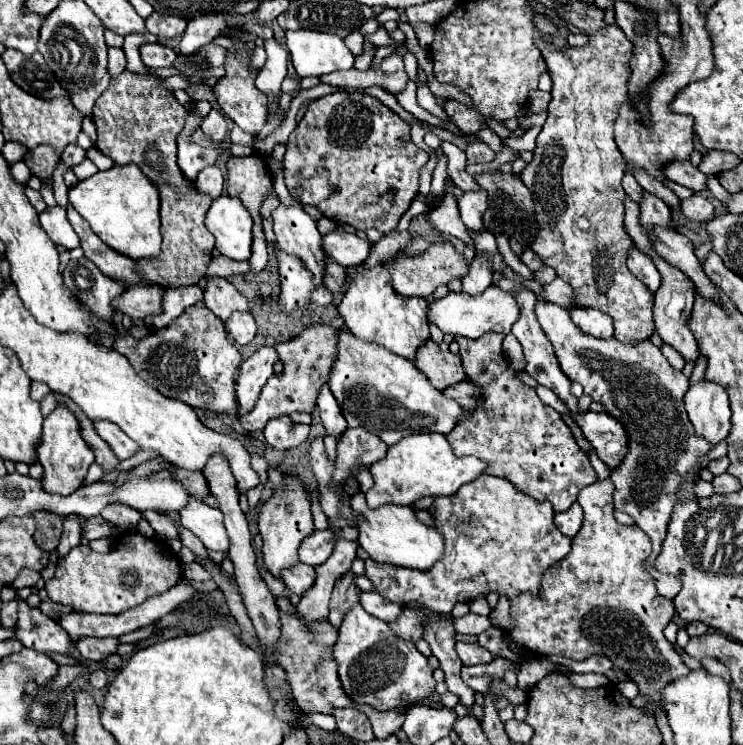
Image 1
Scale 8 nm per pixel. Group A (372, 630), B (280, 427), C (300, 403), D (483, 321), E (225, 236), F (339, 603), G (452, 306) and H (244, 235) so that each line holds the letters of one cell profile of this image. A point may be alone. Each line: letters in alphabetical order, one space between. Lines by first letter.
A
B
C
D G
E H
F

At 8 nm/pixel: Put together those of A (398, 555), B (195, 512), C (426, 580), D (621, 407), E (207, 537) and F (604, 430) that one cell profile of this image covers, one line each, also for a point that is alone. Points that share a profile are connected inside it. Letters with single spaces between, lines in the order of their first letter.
A
B E
C
D
F

